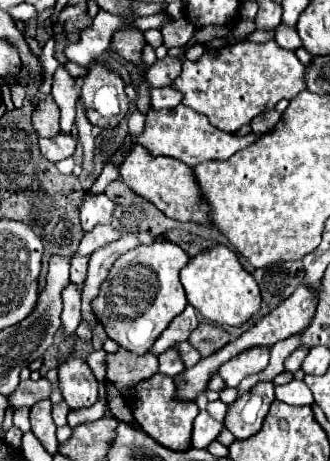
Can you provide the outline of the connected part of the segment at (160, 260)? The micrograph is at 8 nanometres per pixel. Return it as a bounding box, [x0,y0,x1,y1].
[90,241,188,355]

